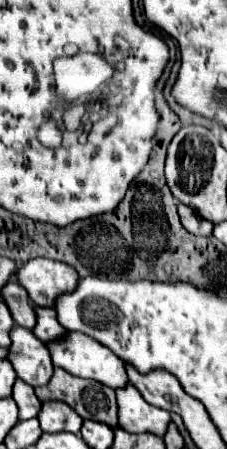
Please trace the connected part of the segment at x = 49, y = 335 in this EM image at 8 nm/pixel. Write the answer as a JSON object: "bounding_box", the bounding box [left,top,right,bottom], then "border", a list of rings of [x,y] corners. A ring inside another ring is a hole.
{"bounding_box":[33,308,67,344],"border":[[[35,308],[37,312],[37,326],[33,328],[33,334],[49,344],[49,342],[55,342],[55,340],[61,340],[63,336],[67,336],[67,330],[57,322],[57,312],[53,308]]]}

